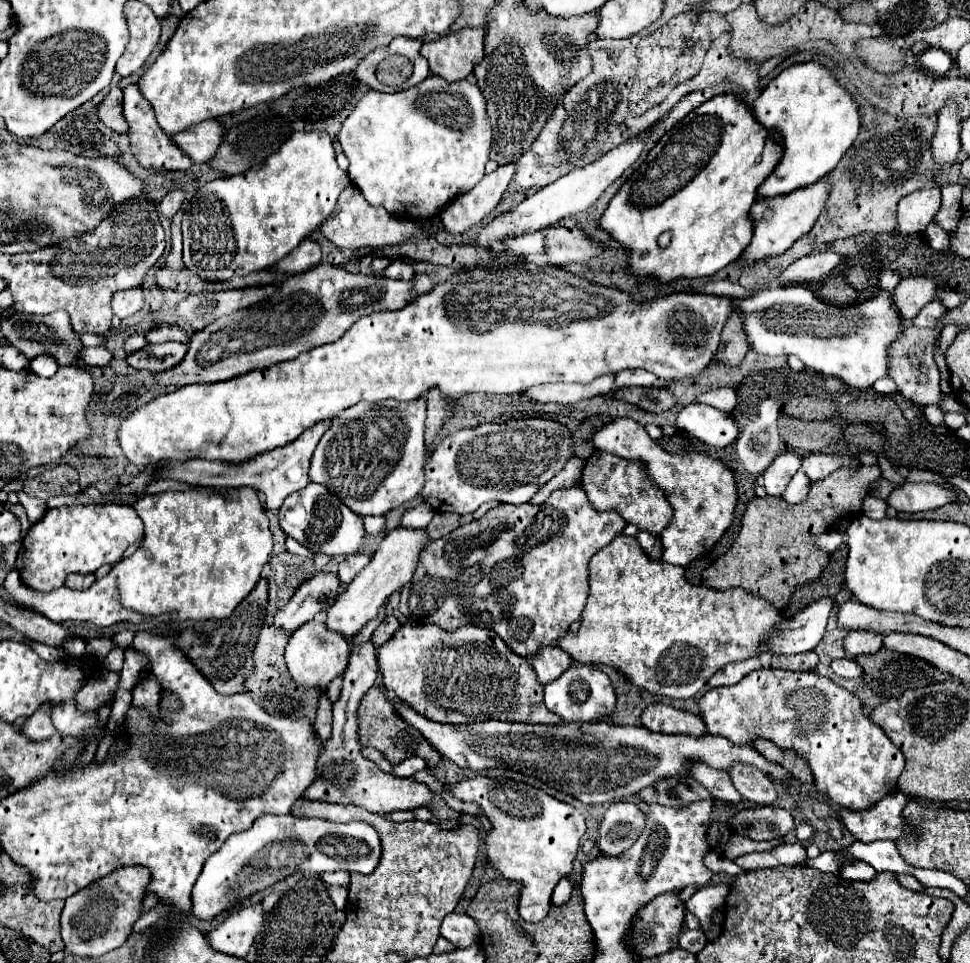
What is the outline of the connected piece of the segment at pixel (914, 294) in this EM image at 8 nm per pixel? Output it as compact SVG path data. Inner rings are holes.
M904 277L892 291L892 303L904 321L912 321L918 311L936 295L936 283L924 277Z

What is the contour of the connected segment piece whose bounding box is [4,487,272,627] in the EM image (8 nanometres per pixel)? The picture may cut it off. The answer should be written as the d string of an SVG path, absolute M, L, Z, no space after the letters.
M250 487L230 489L228 493L206 493L206 491L164 491L156 495L146 495L134 505L136 513L144 521L144 543L142 547L116 563L106 577L96 581L86 591L72 591L60 587L48 593L34 591L20 583L20 575L12 569L6 577L6 589L16 599L16 603L42 613L54 623L84 623L90 621L98 627L110 627L122 621L128 623L204 623L222 621L232 615L240 601L256 587L264 565L270 561L272 553L272 533L268 529L266 511L258 499L258 493Z

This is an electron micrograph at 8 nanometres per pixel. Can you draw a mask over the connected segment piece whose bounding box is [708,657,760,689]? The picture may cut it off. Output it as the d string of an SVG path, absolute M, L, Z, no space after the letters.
M752 657L746 661L738 661L738 663L730 663L726 667L722 667L716 675L710 677L708 687L722 687L722 685L736 685L738 681L742 681L750 671L760 669L760 659Z

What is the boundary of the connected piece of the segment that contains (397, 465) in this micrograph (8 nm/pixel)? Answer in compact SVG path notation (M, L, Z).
M414 399L408 403L400 403L398 409L388 409L378 403L358 403L346 411L342 411L336 419L332 419L328 431L322 435L312 463L310 463L310 481L328 487L348 509L358 515L384 515L390 509L402 507L404 503L418 497L420 487L424 485L424 463L426 463L426 447L424 447L424 419L426 419L426 401Z

